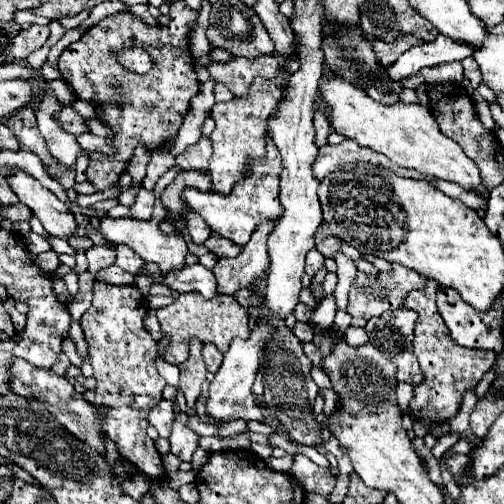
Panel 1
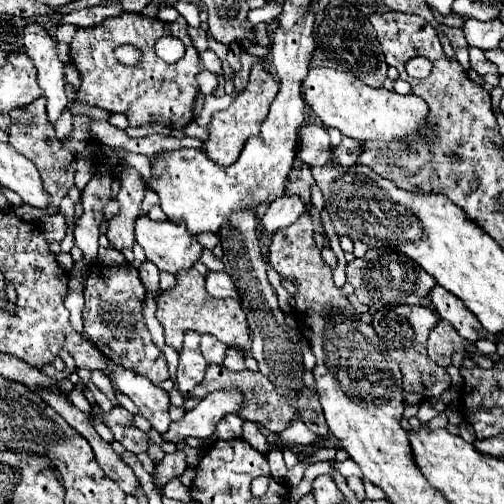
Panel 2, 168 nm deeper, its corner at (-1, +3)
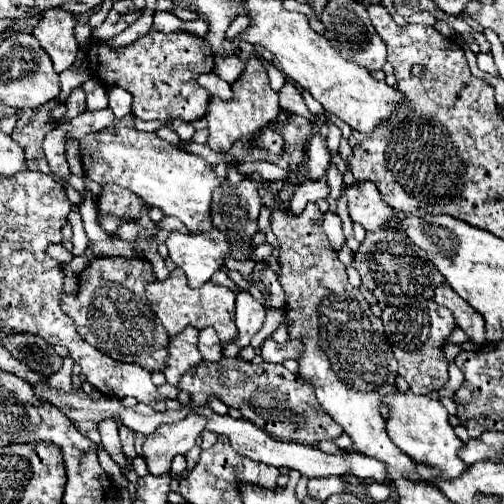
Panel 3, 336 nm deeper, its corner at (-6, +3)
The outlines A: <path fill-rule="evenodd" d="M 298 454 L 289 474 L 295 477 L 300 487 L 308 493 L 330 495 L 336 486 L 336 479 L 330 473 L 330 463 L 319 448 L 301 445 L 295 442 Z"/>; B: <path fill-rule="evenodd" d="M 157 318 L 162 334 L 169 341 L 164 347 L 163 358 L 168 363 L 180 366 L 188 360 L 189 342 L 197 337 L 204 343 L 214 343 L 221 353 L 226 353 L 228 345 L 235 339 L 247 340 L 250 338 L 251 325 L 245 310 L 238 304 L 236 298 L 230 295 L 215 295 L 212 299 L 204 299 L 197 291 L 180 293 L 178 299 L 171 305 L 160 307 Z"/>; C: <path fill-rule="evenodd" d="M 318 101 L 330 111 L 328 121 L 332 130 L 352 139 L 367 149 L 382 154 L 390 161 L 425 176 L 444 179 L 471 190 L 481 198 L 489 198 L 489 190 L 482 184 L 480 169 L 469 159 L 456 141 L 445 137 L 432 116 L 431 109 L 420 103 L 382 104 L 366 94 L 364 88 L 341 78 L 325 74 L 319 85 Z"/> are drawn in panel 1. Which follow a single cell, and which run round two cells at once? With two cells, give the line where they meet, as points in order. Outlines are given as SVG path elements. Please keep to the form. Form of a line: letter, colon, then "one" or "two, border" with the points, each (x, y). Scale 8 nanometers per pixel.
A: two, border (299, 452), (302, 452), (316, 463), (329, 468)
B: one
C: one

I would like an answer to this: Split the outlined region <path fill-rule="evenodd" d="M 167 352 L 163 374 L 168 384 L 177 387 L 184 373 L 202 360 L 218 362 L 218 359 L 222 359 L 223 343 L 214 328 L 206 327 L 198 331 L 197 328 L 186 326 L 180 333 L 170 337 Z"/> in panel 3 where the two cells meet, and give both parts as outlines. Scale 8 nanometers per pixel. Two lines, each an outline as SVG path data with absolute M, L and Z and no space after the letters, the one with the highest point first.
M186 326L180 333L170 337L167 346L166 369L163 371L168 384L177 387L184 373L202 362L203 356L198 349L198 335L197 328Z
M206 327L199 331L198 349L200 349L203 360L218 362L218 359L222 359L223 343L214 328Z

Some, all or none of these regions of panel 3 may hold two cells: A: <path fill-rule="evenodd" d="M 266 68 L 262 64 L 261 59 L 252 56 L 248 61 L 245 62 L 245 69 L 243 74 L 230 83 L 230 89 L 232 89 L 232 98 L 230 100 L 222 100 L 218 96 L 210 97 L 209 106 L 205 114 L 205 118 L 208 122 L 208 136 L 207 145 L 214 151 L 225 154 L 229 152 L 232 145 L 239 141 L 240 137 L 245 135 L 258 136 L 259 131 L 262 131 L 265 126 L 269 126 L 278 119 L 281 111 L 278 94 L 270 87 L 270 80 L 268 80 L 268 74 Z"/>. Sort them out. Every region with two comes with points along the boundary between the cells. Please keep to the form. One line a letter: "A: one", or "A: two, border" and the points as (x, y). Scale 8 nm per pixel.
A: one

